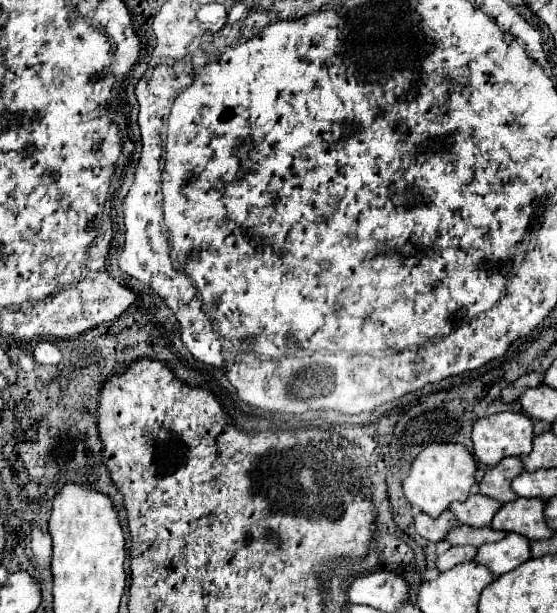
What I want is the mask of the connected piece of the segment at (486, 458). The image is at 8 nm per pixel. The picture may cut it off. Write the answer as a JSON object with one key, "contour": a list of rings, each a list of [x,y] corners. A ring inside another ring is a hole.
{"contour":[[[499,412],[491,414],[487,418],[481,418],[473,424],[471,432],[473,440],[473,454],[479,464],[483,466],[495,466],[501,458],[507,456],[523,456],[531,452],[531,440],[533,440],[533,422],[523,412]]]}

